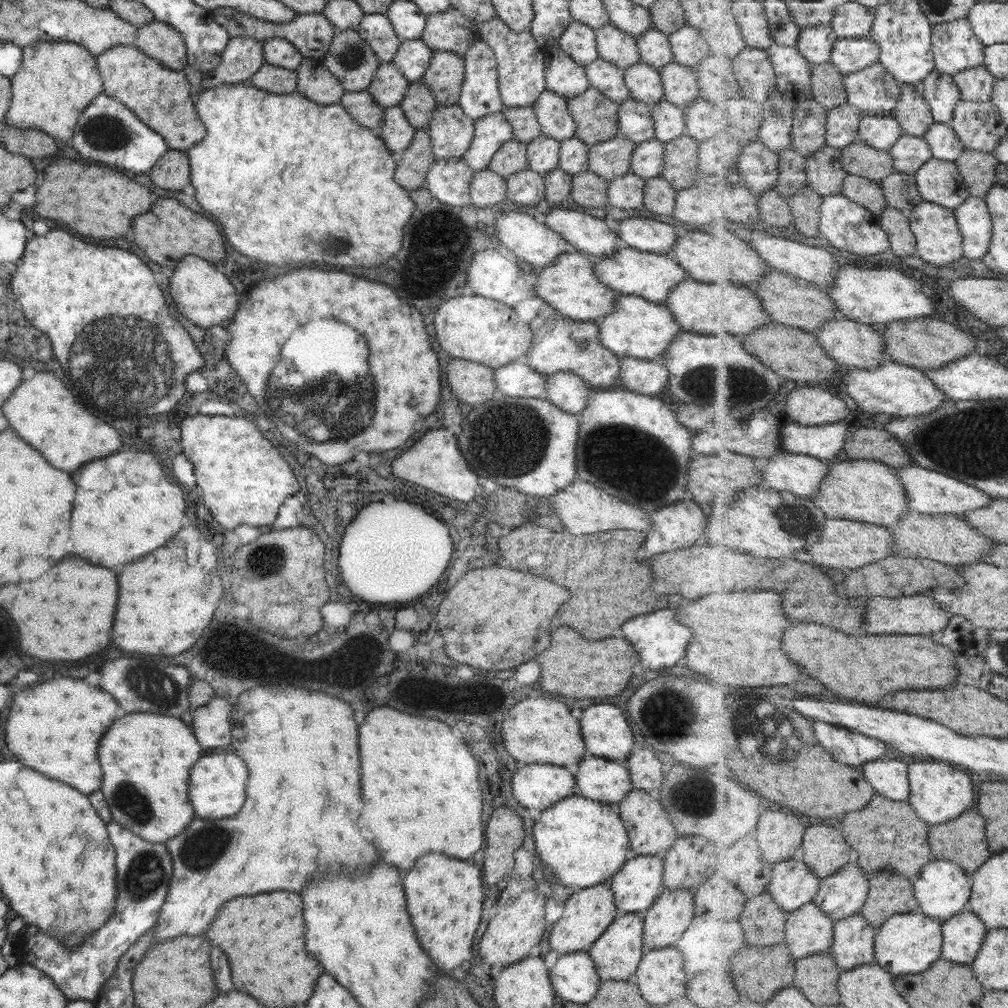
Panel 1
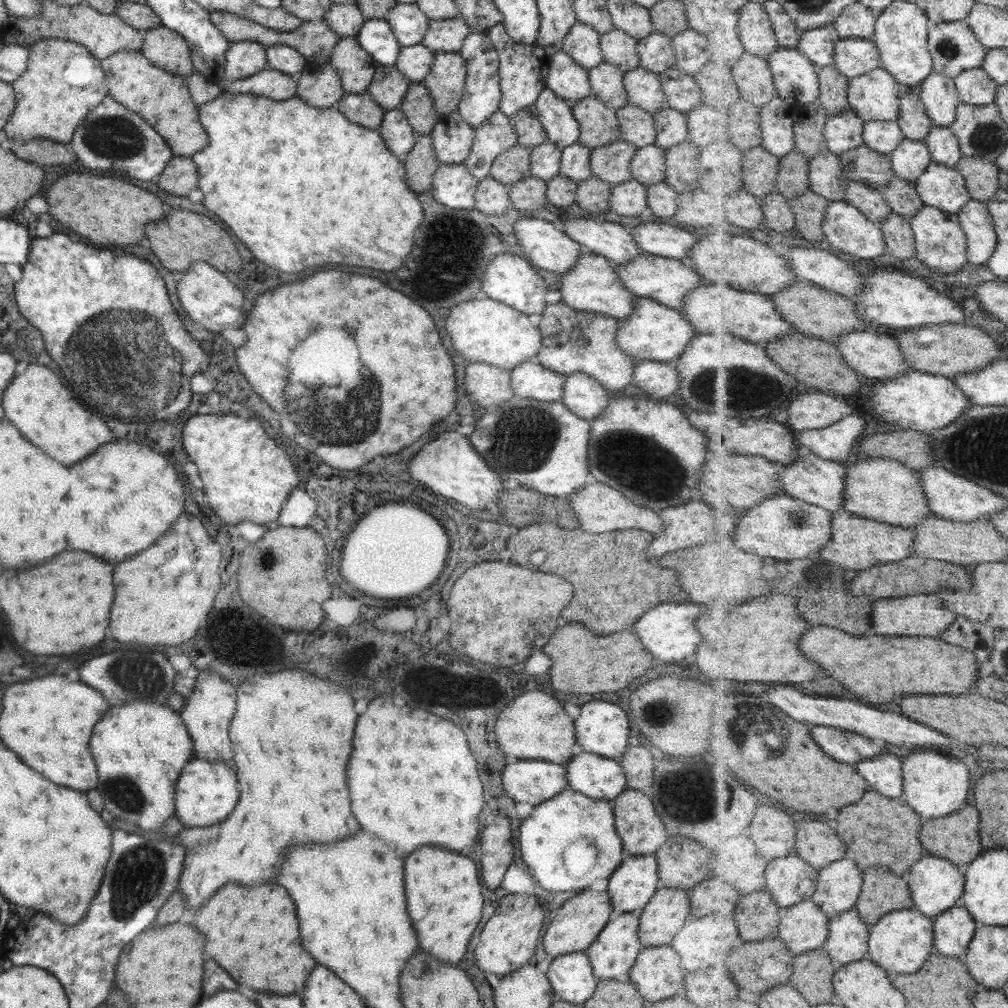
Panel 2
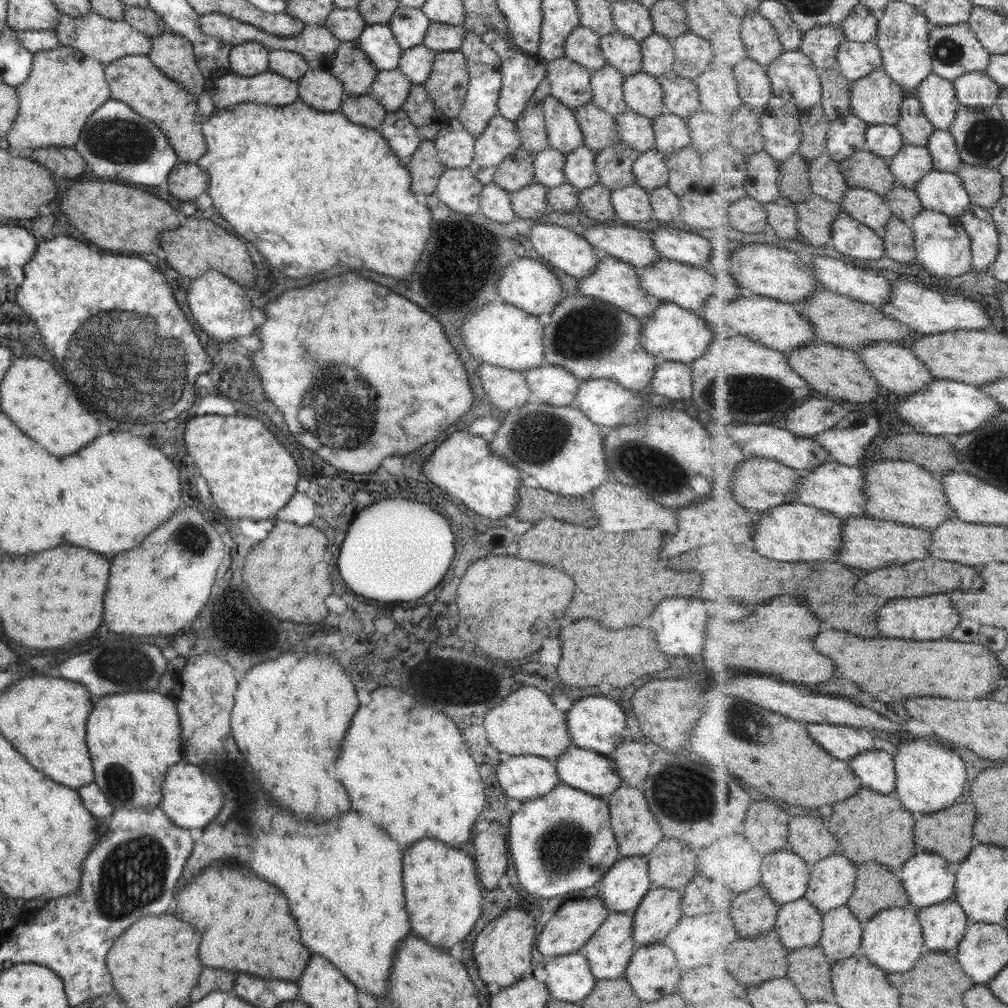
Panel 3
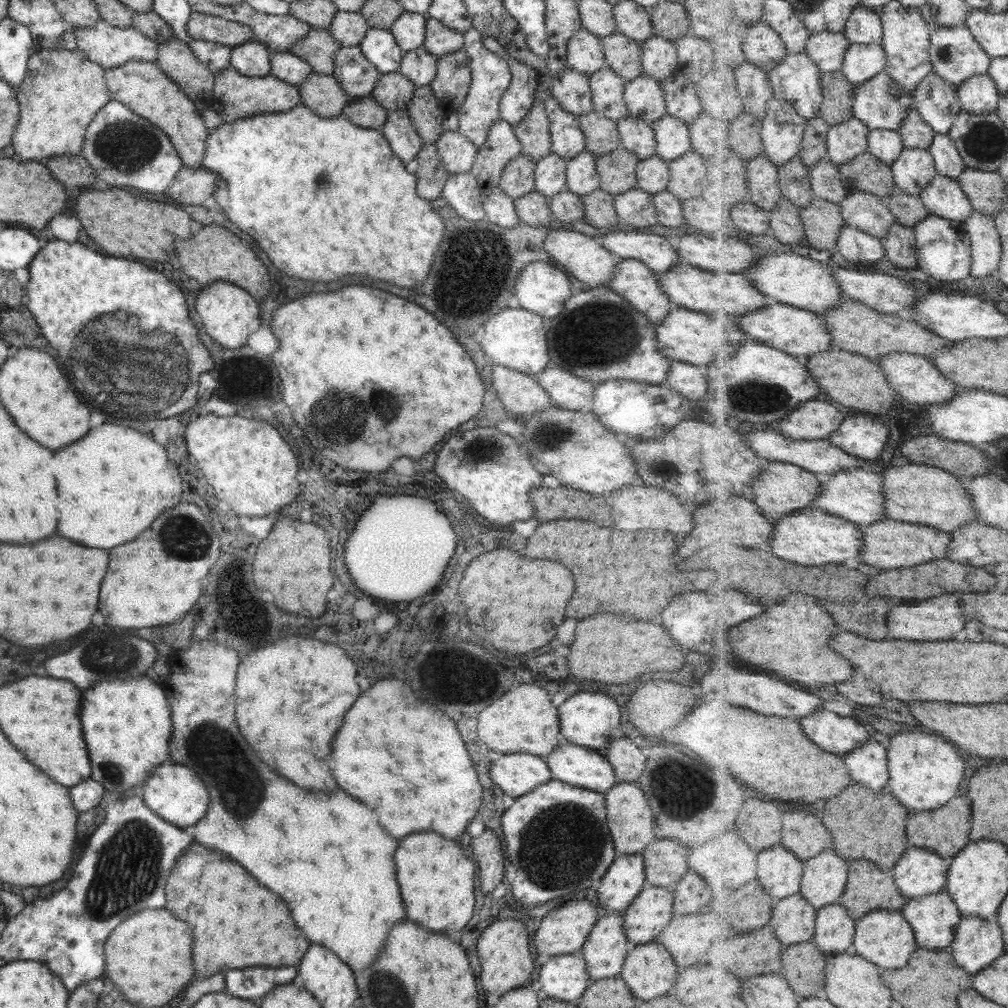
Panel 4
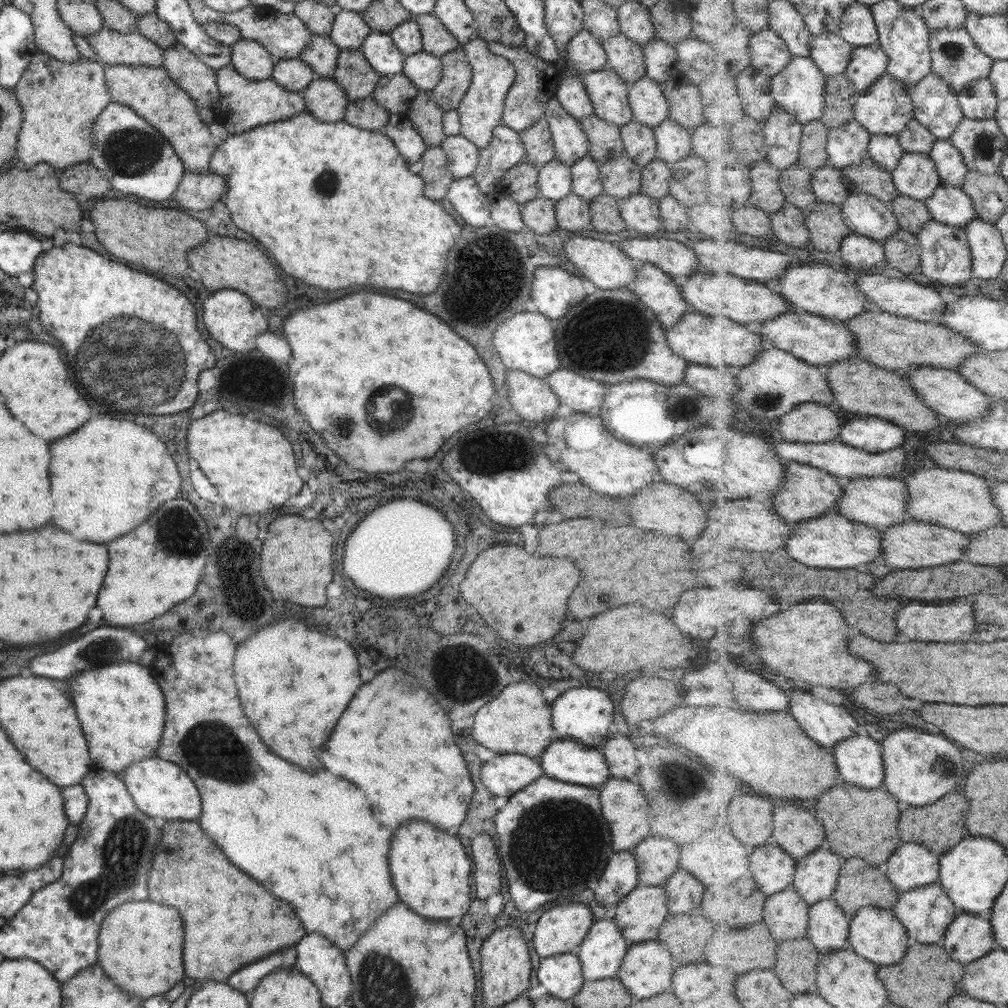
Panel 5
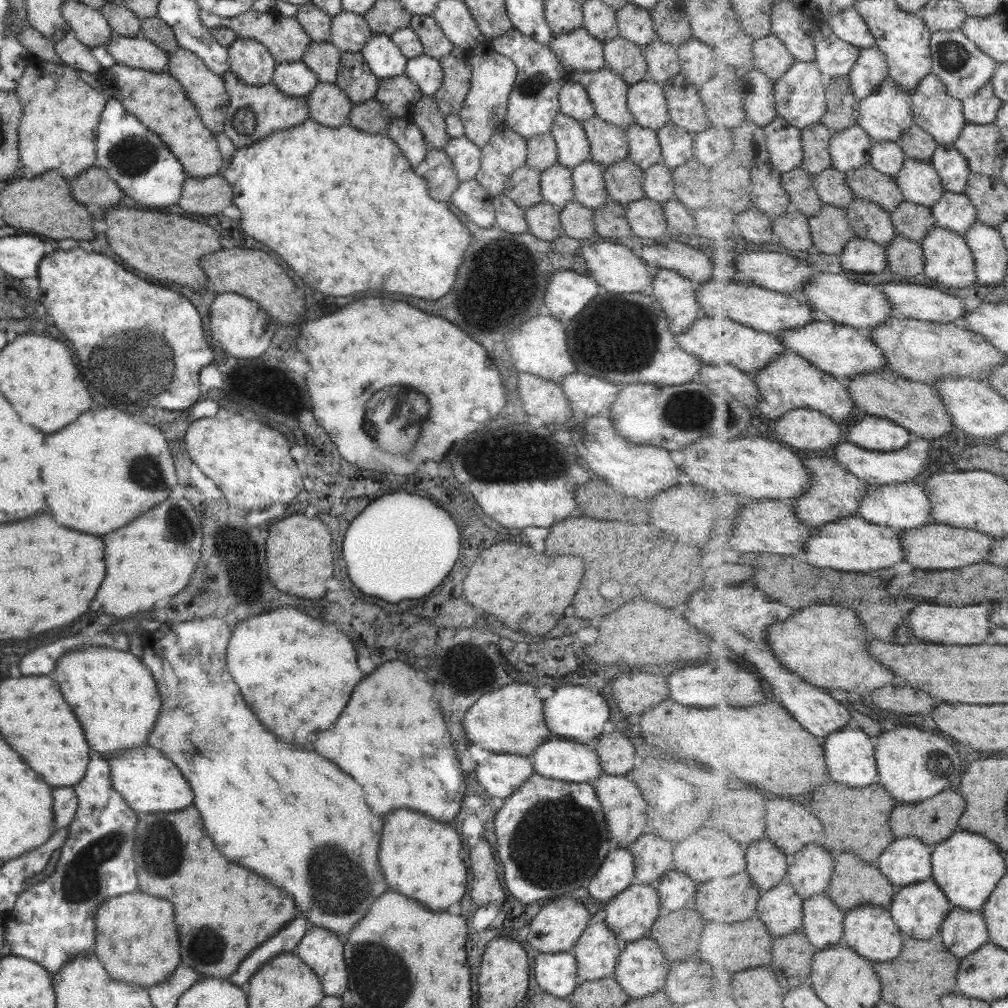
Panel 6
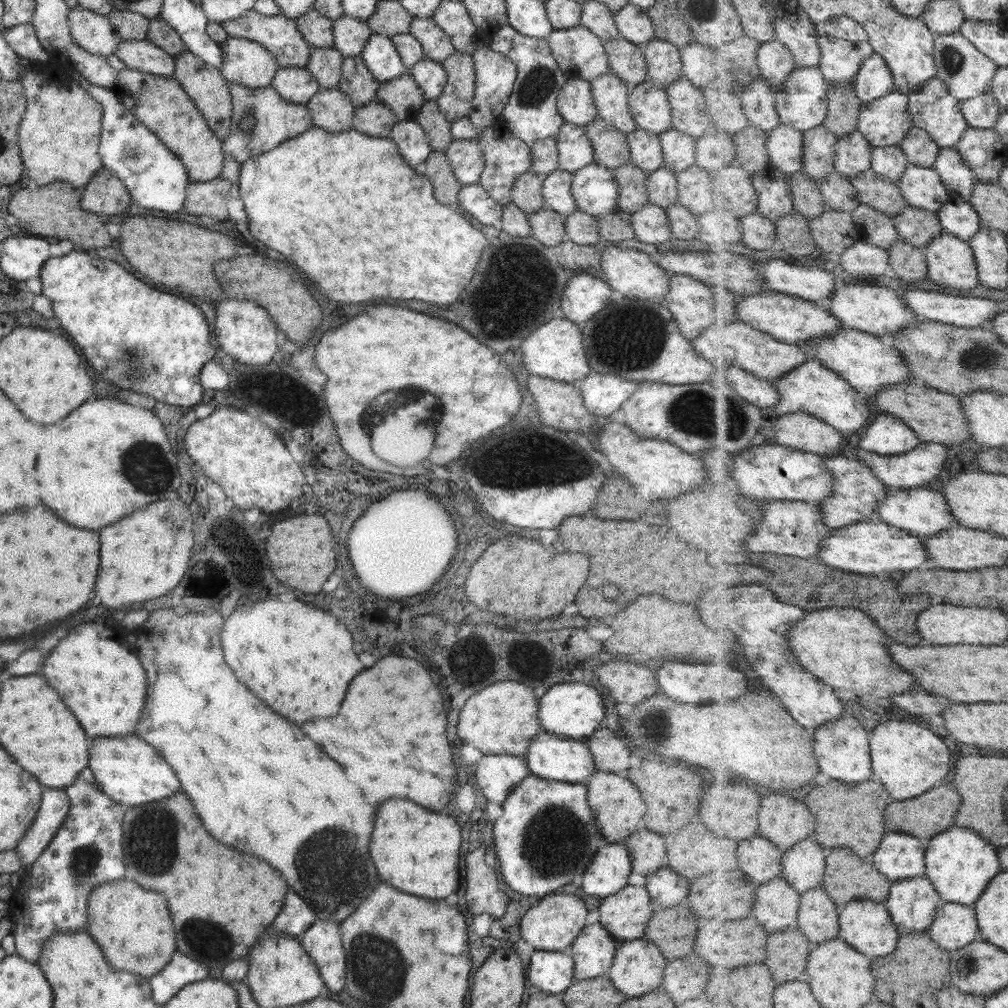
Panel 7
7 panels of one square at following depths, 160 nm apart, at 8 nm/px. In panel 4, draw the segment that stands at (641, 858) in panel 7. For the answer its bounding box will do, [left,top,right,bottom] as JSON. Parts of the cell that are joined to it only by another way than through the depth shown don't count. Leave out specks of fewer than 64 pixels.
[639,840,687,888]

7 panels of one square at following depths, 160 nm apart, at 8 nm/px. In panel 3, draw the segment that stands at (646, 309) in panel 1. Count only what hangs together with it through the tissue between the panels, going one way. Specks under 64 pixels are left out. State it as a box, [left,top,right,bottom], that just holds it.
[639,302,719,365]

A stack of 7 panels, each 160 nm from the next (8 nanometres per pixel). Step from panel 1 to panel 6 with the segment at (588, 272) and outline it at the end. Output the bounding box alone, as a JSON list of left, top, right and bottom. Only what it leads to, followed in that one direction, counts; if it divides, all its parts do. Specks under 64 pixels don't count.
[649,270,700,335]

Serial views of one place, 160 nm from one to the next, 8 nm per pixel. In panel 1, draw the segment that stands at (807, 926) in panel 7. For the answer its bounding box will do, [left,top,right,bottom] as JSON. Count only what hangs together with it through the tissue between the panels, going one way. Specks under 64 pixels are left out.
[830,914,878,971]

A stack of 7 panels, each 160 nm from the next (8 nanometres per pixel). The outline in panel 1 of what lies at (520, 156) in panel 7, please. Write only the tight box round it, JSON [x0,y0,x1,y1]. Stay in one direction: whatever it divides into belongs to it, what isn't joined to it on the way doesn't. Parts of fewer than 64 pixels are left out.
[461,112,513,171]

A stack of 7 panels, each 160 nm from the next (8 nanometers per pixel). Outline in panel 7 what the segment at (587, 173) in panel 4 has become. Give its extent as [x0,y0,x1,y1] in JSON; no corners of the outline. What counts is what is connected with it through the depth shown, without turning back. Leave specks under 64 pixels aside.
[570,162,618,218]

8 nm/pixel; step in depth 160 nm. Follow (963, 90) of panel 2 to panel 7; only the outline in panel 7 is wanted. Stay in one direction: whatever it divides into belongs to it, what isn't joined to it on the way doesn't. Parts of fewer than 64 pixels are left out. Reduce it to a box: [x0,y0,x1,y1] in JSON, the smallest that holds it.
[962,92,1002,129]

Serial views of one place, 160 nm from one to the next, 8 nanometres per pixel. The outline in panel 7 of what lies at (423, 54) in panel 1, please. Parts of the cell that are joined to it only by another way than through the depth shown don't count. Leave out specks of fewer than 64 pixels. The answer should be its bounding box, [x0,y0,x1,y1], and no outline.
[407,58,446,100]

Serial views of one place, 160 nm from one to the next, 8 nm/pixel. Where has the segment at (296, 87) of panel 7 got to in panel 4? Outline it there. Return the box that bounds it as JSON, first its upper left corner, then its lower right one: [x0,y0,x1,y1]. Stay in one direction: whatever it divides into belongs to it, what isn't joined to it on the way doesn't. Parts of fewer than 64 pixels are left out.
[269,52,311,86]

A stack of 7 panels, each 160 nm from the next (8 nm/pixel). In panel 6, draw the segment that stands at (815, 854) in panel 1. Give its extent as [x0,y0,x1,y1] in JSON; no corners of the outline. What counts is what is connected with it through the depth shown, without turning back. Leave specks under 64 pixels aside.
[767,800,825,856]

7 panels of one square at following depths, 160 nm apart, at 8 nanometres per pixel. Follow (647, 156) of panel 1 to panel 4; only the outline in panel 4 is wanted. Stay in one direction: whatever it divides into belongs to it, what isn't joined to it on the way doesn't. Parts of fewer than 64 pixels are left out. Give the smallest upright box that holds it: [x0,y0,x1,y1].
[635,155,669,195]

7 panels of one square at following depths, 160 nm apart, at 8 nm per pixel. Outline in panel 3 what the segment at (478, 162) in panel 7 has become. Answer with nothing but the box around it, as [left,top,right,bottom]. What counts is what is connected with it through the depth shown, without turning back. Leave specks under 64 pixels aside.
[434,118,474,169]

